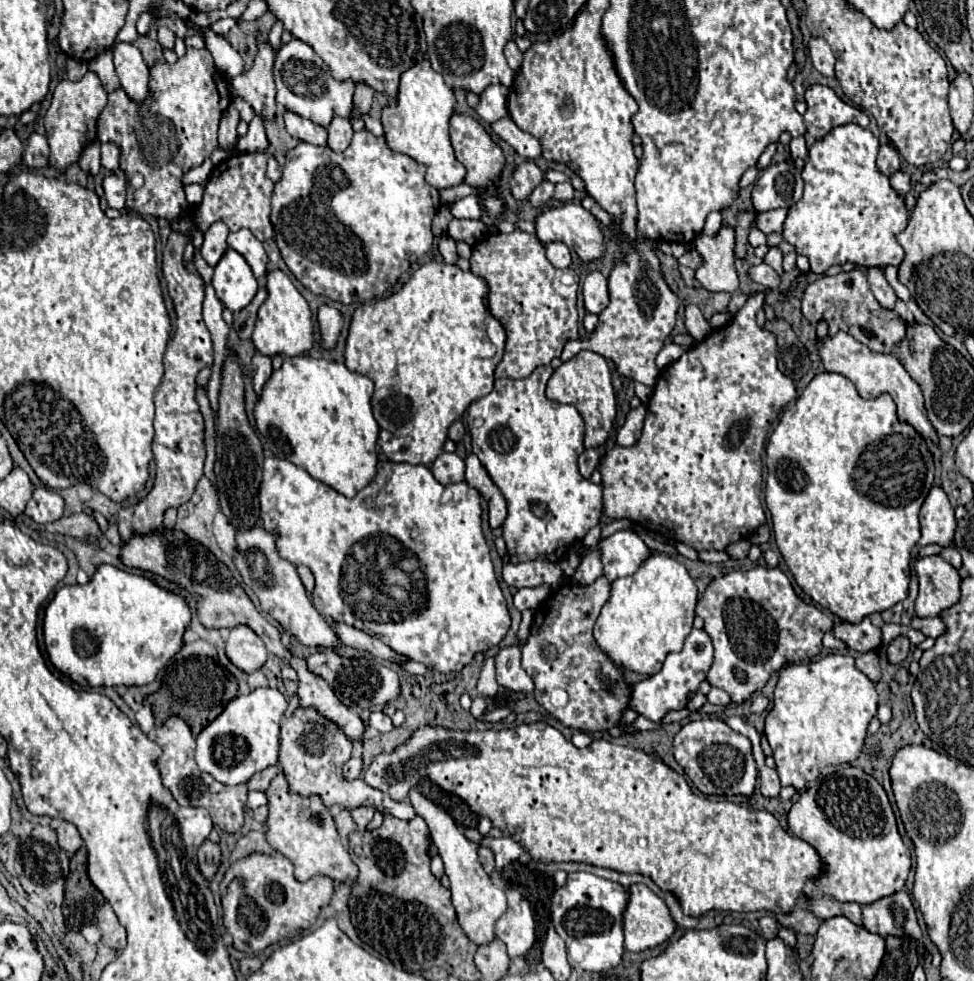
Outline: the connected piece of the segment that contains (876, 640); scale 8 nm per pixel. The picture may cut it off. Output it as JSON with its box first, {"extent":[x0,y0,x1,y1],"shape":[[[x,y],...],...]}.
{"extent":[832,617,882,653],"shape":[[[864,617],[862,623],[856,623],[856,625],[854,623],[838,623],[838,625],[834,625],[832,633],[834,633],[834,637],[842,639],[848,647],[856,649],[858,653],[874,651],[882,641],[880,629],[874,627],[868,617]]]}

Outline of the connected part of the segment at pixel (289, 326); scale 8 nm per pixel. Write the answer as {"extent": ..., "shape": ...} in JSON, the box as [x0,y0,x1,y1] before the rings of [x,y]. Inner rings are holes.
{"extent":[252,269,314,355],"shape":[[[280,269],[266,273],[266,291],[268,297],[258,309],[258,323],[252,333],[252,341],[256,349],[264,355],[302,355],[304,351],[310,351],[314,347],[312,341],[312,313],[306,303],[306,299],[300,295],[300,291],[294,287],[290,277],[282,273]]]}

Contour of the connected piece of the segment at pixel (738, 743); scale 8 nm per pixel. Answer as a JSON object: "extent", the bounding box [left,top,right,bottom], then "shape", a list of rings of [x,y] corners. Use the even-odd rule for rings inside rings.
{"extent":[674,717,756,795],"shape":[[[704,717],[686,723],[674,737],[674,757],[688,779],[704,795],[752,795],[756,787],[756,763],[748,737],[732,731],[724,721]]]}

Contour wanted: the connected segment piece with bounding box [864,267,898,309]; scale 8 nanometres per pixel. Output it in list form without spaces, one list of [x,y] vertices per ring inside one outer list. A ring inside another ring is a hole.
[[[870,267],[864,275],[868,277],[868,283],[870,283],[870,289],[872,289],[876,301],[878,301],[884,309],[894,309],[894,303],[896,303],[898,297],[896,297],[896,293],[894,293],[894,289],[890,287],[890,283],[886,281],[886,277],[882,275],[882,271],[876,269],[876,267]]]

